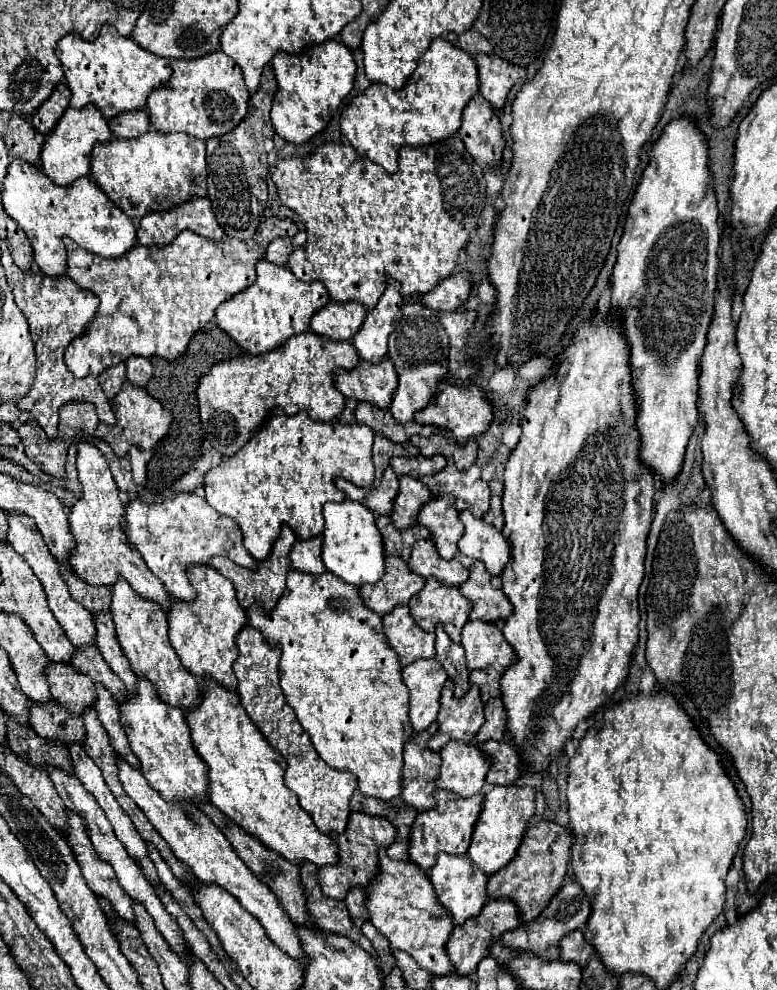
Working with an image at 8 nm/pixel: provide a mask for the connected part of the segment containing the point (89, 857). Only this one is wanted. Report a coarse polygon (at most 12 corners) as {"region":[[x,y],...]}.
{"region":[[70,812],[70,846],[90,890],[136,924],[132,898]]}

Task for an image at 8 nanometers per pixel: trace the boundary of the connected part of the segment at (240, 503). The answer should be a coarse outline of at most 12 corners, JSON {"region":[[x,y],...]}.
{"region":[[276,410],[206,502],[258,562],[282,524],[322,534],[340,476],[372,486],[374,432]]}

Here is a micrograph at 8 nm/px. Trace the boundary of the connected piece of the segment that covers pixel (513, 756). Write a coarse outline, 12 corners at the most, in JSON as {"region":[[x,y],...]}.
{"region":[[484,742],[492,768],[488,784],[508,786],[520,778],[518,752],[510,742]]}

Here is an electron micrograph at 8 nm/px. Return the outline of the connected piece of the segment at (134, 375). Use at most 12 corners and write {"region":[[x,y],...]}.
{"region":[[128,358],[126,378],[130,384],[146,386],[152,364],[146,358]]}

